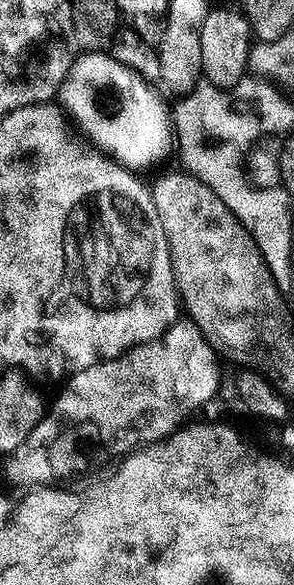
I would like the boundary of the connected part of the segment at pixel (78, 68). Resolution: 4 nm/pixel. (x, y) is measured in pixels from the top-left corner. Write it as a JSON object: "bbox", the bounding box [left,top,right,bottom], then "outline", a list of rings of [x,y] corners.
{"bbox":[63,52,173,172],"outline":[[[83,52],[76,60],[67,83],[63,86],[63,106],[67,109],[66,117],[79,125],[79,130],[92,142],[100,155],[110,156],[120,166],[126,166],[132,172],[147,170],[155,166],[167,153],[173,150],[173,118],[169,106],[154,94],[152,87],[138,74],[125,68],[107,52]]]}

